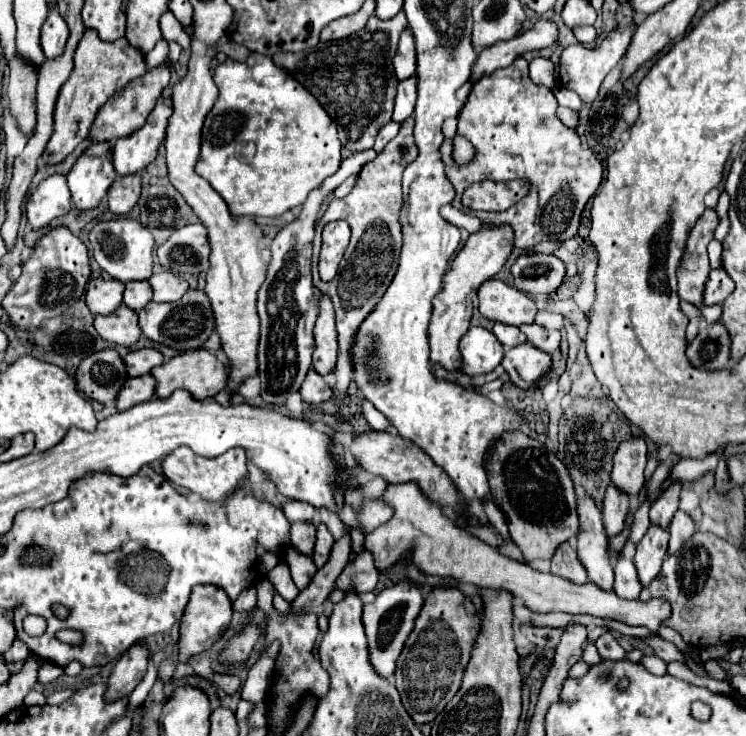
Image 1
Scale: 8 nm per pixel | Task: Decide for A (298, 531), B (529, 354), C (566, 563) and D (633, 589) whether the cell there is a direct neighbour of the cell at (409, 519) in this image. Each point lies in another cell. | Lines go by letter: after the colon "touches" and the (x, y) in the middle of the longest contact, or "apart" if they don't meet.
A: apart
B: apart
C: touches (567, 579)
D: touches (623, 597)

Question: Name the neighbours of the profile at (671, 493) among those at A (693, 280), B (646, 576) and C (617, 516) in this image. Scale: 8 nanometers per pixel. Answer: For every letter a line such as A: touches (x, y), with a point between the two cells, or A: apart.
A: apart
B: touches (659, 526)
C: apart

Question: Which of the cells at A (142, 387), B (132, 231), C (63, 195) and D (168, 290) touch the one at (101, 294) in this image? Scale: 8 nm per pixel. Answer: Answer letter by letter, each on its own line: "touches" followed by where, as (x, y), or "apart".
A: apart
B: touches (114, 278)
C: apart
D: apart

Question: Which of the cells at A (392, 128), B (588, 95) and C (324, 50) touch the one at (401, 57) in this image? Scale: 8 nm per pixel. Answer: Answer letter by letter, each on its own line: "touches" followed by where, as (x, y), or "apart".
A: apart
B: apart
C: touches (394, 54)

